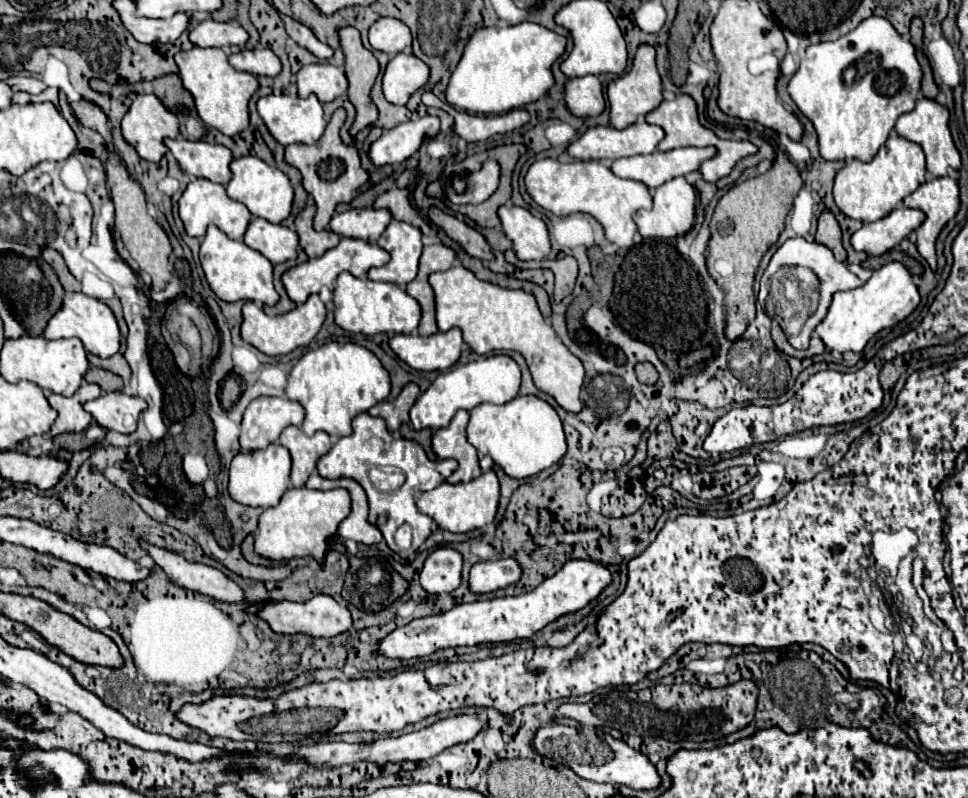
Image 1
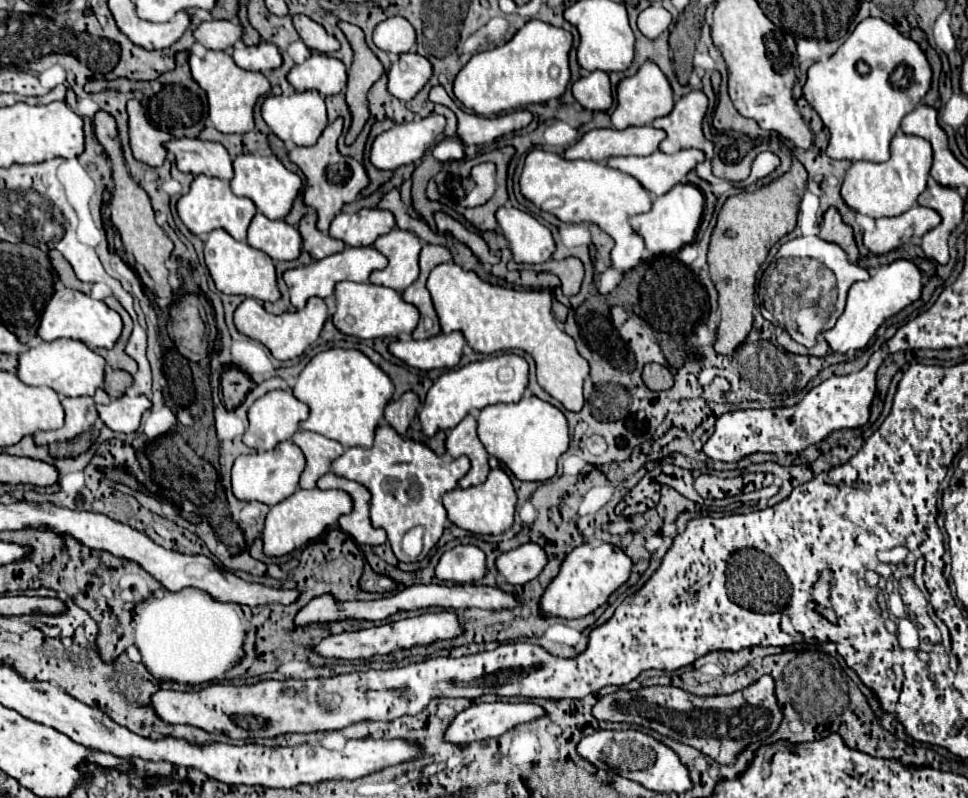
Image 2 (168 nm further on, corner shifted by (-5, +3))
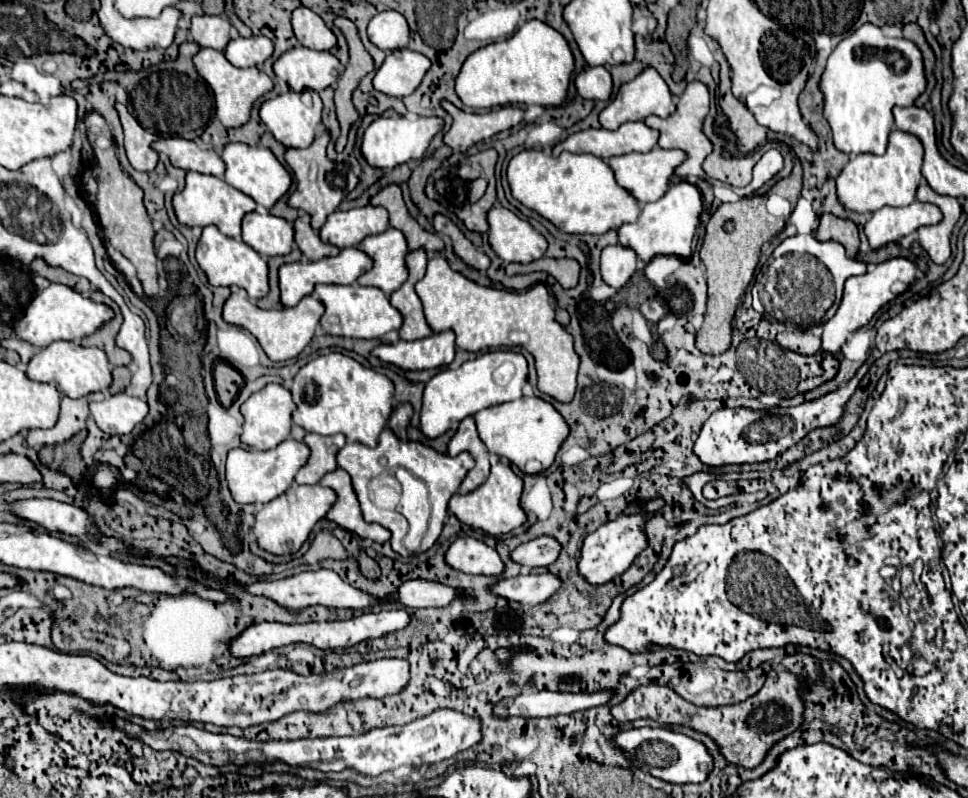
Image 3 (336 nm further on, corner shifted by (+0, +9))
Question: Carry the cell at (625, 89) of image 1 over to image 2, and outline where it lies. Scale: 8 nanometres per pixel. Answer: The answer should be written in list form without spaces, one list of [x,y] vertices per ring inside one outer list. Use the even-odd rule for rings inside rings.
[[[645,61],[635,75],[619,81],[617,109],[611,115],[611,123],[615,129],[627,129],[631,125],[647,125],[655,117],[667,115],[671,109],[673,109],[673,91],[667,77],[653,61]]]

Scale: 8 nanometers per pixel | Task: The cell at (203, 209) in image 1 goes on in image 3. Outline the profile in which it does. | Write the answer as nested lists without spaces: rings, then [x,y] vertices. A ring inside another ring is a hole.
[[[186,173],[186,187],[174,195],[174,211],[176,219],[182,225],[188,227],[206,227],[206,225],[216,225],[224,235],[238,239],[240,237],[240,223],[246,213],[256,211],[256,203],[252,197],[244,195],[242,191],[234,189],[228,185],[224,179],[218,179],[214,175],[204,175],[204,173]]]

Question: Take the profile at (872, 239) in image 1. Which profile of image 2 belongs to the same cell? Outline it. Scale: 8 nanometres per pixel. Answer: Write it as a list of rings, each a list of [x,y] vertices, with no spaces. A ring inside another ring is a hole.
[[[913,205],[909,211],[897,217],[877,219],[875,229],[863,233],[863,243],[871,253],[883,255],[883,253],[889,253],[891,249],[897,249],[909,243],[913,237],[923,237],[939,223],[941,223],[941,217],[935,209]]]

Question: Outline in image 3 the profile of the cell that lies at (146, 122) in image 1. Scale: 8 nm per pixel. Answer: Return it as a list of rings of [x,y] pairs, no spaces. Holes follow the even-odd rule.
[[[116,103],[116,111],[118,111],[120,121],[122,121],[126,155],[128,155],[130,165],[136,171],[154,171],[154,167],[158,163],[158,153],[150,145],[158,137],[152,135],[152,133],[148,133],[146,129],[142,129],[140,123],[128,113],[126,105]]]

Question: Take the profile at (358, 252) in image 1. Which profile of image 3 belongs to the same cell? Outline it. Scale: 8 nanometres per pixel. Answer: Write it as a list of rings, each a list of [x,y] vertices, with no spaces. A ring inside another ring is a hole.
[[[356,247],[342,249],[340,255],[336,257],[324,257],[320,261],[298,261],[298,263],[288,263],[280,267],[280,301],[284,307],[294,307],[298,301],[314,291],[314,285],[326,283],[326,285],[352,285],[362,273],[372,269],[372,259],[358,251]]]

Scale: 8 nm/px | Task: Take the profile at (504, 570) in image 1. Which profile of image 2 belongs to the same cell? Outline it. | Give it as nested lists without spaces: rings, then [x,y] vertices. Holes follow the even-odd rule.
[[[527,543],[497,557],[497,573],[511,585],[525,585],[535,579],[545,567],[547,557],[539,545]]]

